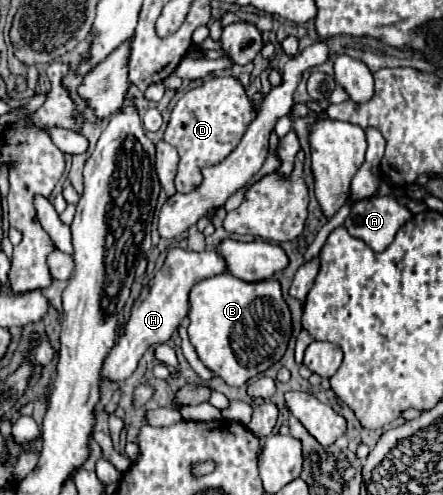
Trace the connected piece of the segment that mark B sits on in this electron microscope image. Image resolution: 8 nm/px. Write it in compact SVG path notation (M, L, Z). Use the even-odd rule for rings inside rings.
M220 273L196 283L190 291L190 341L200 357L200 361L228 385L244 385L250 377L264 373L268 367L278 363L288 349L292 337L292 317L290 309L282 297L282 287L276 279L266 281L242 281L230 273Z

